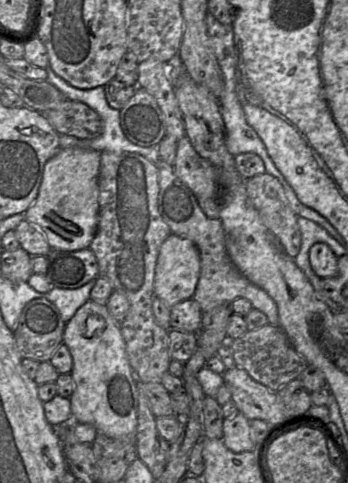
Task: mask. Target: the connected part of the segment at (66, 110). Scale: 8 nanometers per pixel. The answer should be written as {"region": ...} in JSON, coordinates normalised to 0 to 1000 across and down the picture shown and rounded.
{"region":[[[190,205],[158,226],[118,236],[170,280],[267,288],[282,284],[296,269],[284,236],[227,209]]]}

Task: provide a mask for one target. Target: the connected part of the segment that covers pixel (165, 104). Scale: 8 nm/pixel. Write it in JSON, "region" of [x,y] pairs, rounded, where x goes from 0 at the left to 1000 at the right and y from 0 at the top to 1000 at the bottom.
{"region":[[[422,122],[397,130],[397,180],[434,195],[460,222],[471,244],[477,280],[509,292],[534,280],[529,251],[483,155],[480,130]]]}

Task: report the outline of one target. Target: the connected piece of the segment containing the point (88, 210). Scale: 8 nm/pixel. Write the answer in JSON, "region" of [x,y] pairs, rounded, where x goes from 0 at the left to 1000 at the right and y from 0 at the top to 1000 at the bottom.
{"region":[[[198,304],[132,335],[109,404],[69,445],[126,484],[149,516],[218,520],[259,511],[282,466],[287,323],[287,313]]]}

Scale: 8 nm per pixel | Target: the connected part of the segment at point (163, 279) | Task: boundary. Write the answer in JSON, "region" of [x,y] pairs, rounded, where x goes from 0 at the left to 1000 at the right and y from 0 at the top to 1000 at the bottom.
{"region":[[[491,482],[457,518],[443,611],[491,638],[555,615],[572,569],[575,528],[563,507]]]}

